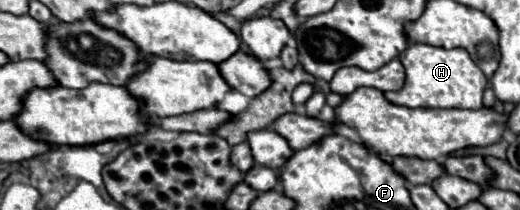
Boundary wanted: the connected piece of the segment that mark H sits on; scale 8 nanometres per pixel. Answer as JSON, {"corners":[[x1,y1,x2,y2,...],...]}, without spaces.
{"corners":[[412,42,398,60,406,68,406,84,398,92,386,92,384,96,392,104,408,108,482,108,482,94,488,86,484,72,472,62,470,54,462,48,436,48,420,42]]}

